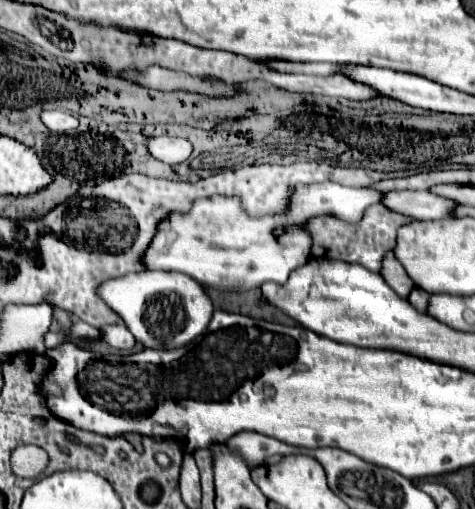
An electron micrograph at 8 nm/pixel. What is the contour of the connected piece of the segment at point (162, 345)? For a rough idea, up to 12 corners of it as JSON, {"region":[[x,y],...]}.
{"region":[[180,272],[104,282],[100,298],[144,348],[204,334],[212,302]]}

